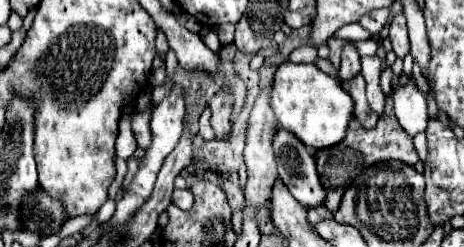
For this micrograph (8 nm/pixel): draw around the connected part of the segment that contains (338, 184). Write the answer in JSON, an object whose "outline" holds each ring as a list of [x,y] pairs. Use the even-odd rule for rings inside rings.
{"outline":[[[394,112],[390,116],[380,116],[378,126],[374,130],[360,128],[360,122],[356,118],[352,118],[352,124],[348,126],[348,136],[344,138],[344,144],[340,144],[338,148],[328,148],[328,152],[316,152],[318,174],[320,174],[320,180],[326,190],[326,208],[330,212],[336,212],[344,190],[362,170],[366,170],[370,164],[376,164],[380,160],[392,160],[392,158],[402,160],[410,166],[414,166],[418,162],[418,154],[414,150],[412,138],[396,124]]]}

